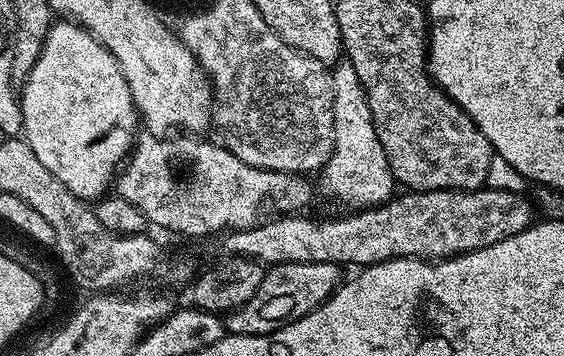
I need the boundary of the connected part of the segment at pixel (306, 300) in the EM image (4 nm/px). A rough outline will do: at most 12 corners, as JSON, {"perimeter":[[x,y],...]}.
{"perimeter":[[282,263],[226,317],[257,337],[320,308],[341,266]]}

